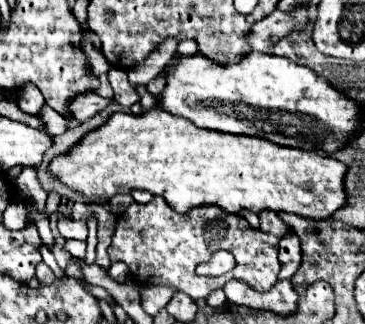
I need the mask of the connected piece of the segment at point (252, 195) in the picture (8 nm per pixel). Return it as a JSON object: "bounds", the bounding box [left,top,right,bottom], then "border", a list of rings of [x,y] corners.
{"bounds":[50,110,348,218],"border":[[[150,110],[142,116],[134,116],[134,114],[114,114],[104,126],[96,128],[94,132],[90,132],[80,144],[76,144],[66,156],[58,156],[52,160],[50,164],[50,172],[62,180],[64,184],[68,184],[72,190],[76,192],[82,192],[86,198],[112,198],[116,194],[130,194],[134,188],[138,190],[146,190],[154,196],[160,196],[168,202],[168,206],[172,206],[176,212],[188,212],[196,206],[218,206],[220,210],[228,212],[228,214],[244,214],[246,210],[254,212],[254,214],[260,214],[264,210],[272,210],[272,212],[288,212],[288,214],[296,214],[296,216],[302,216],[302,218],[332,218],[332,214],[344,206],[346,202],[346,194],[344,194],[344,174],[348,172],[348,168],[338,162],[336,158],[332,156],[324,156],[324,154],[318,154],[318,152],[306,152],[306,150],[298,150],[298,148],[284,148],[284,146],[278,146],[278,144],[272,144],[272,142],[264,142],[264,138],[254,138],[254,136],[236,136],[236,134],[226,134],[226,132],[216,132],[216,130],[206,130],[206,128],[198,128],[194,126],[192,122],[188,122],[186,118],[176,118],[174,114],[168,114],[166,110]]]}

